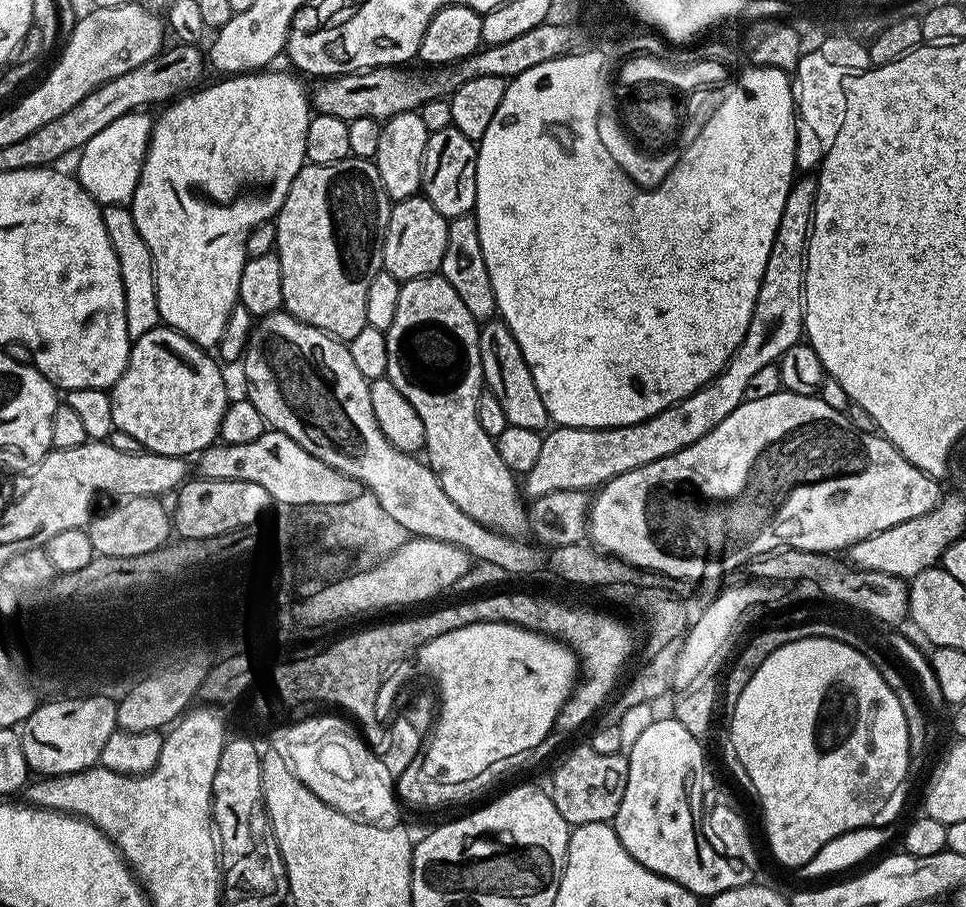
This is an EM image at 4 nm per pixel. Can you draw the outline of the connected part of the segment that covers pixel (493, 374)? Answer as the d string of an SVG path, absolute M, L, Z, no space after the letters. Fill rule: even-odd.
M493 318L481 325L479 336L480 357L483 364L483 376L487 389L499 398L502 410L506 413L509 424L526 429L543 431L550 417L542 402L541 394L534 385L534 378L529 364L522 357L521 348L513 336L513 332L503 320Z

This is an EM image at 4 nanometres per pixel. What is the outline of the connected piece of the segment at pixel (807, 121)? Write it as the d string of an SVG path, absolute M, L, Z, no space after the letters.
M815 46L809 47L807 51L801 55L800 61L798 62L798 66L796 67L796 71L794 73L794 95L796 97L796 106L798 109L798 120L799 120L799 128L796 134L796 167L799 169L801 173L808 174L808 172L813 168L813 170L819 169L821 165L824 163L824 159L826 158L826 154L830 154L830 146L834 146L834 138L838 138L838 130L842 130L842 122L844 121L844 117L842 115L841 109L845 107L845 81L850 76L856 75L856 71L850 68L850 66L840 66L840 64L836 64L836 62L830 62L822 52L818 51Z

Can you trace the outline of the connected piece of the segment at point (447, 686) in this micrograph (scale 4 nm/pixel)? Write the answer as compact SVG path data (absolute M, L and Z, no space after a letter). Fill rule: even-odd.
M478 622L462 626L458 630L443 632L430 642L426 642L416 652L422 656L421 663L437 670L440 684L444 684L444 720L440 720L440 736L436 736L436 744L432 744L431 755L428 756L428 773L443 781L467 780L468 777L476 776L480 768L488 768L492 760L500 760L500 756L512 756L512 752L520 752L520 748L536 750L536 740L547 741L551 737L550 734L553 735L558 714L578 683L578 657L564 641L508 622Z

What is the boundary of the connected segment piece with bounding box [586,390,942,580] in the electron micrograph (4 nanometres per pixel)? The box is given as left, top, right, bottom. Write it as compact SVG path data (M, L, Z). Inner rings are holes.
M782 390L778 394L770 394L770 398L745 400L725 420L718 422L718 426L714 426L714 430L710 430L710 434L698 438L698 442L686 446L678 454L655 460L638 470L630 470L626 474L615 476L613 480L608 481L591 497L586 532L591 543L600 551L624 560L637 570L649 568L652 572L661 572L662 575L673 576L676 580L712 580L715 576L724 576L727 572L742 567L744 563L745 567L749 562L759 560L769 552L777 551L778 546L821 554L840 554L838 552L843 548L844 551L851 549L852 545L870 538L876 532L890 530L890 526L898 526L902 522L910 522L910 518L922 518L930 510L937 508L942 499L940 484L941 481L937 477L928 476L922 470L918 470L918 466L910 463L890 441L875 431L864 433L862 430L858 430L847 414L834 410L831 406L826 406L819 396L803 396ZM688 478L696 480L704 492L718 496L718 504L716 504L716 508L712 508L712 512L692 510L692 504L680 504L680 506L670 504L670 484L678 482L678 480L688 480ZM654 488L656 488L656 492L658 490L666 492L664 510L654 510Z

